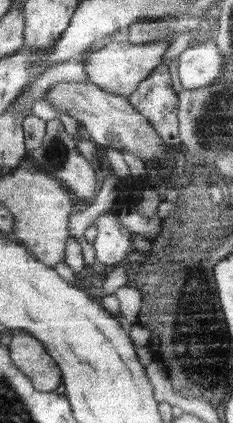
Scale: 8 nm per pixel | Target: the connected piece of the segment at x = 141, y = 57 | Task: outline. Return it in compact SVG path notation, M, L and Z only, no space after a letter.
M115 38L100 45L85 59L85 70L90 82L110 93L131 96L140 83L163 62L166 50L172 39L152 41L150 43L132 44L124 38Z

